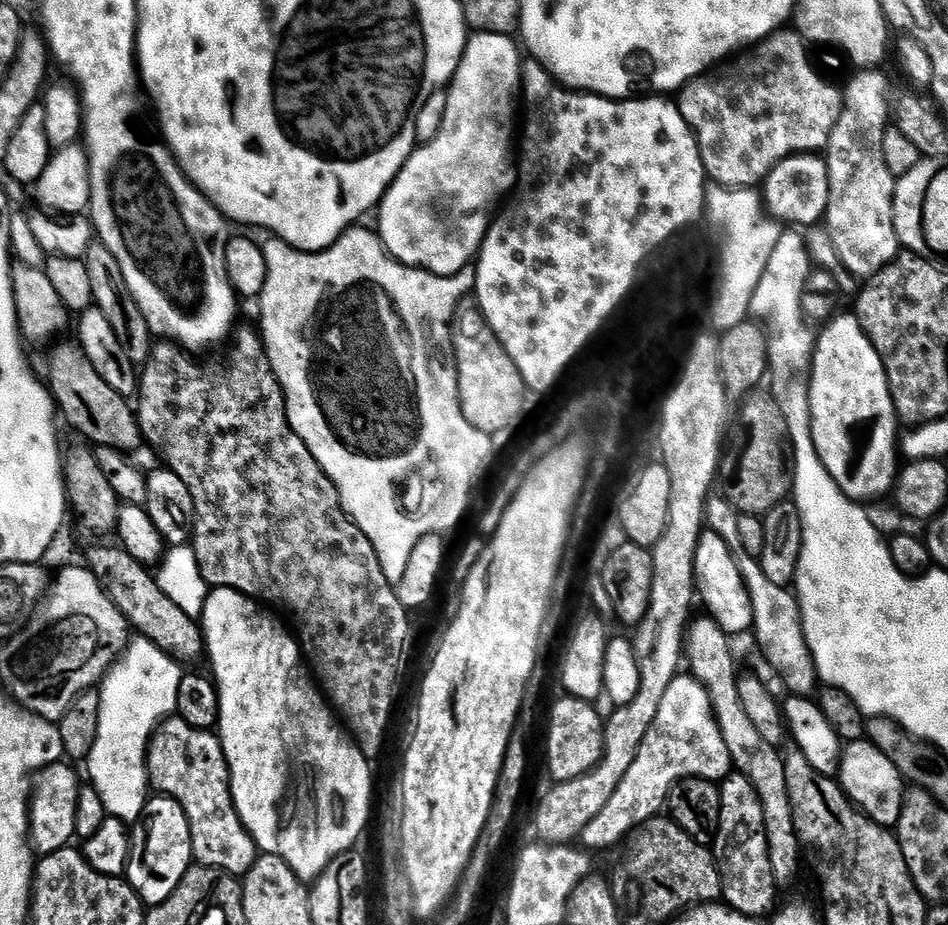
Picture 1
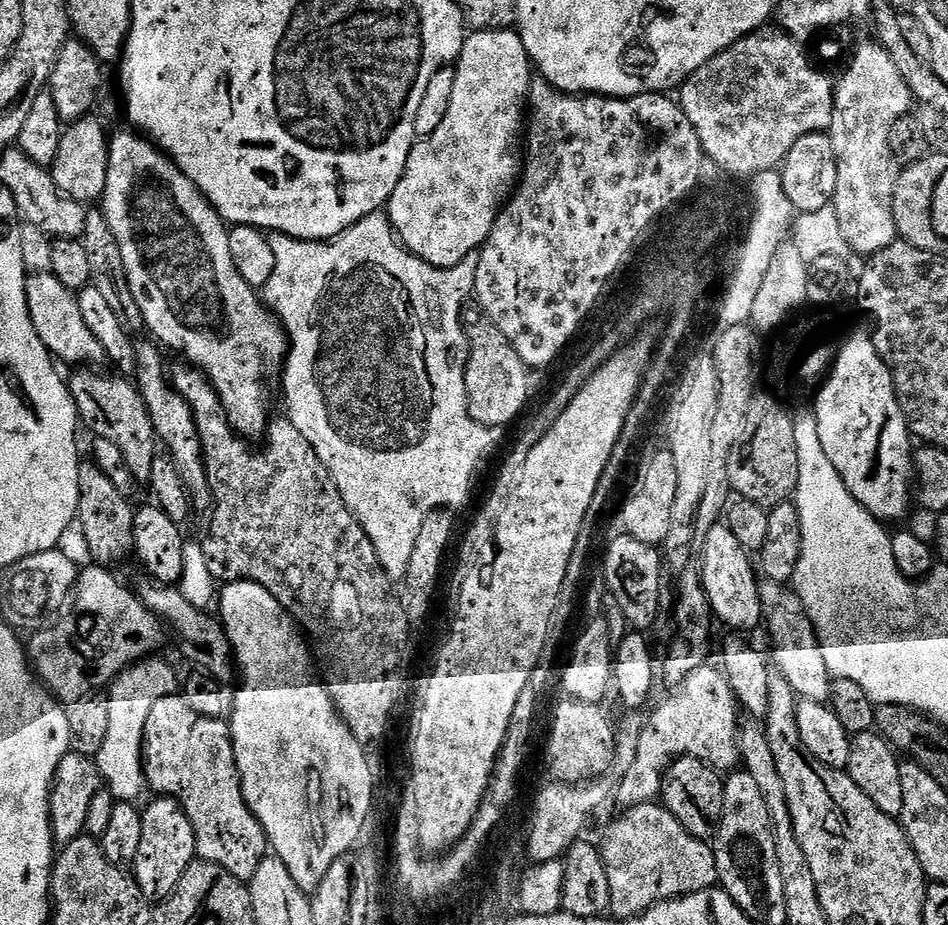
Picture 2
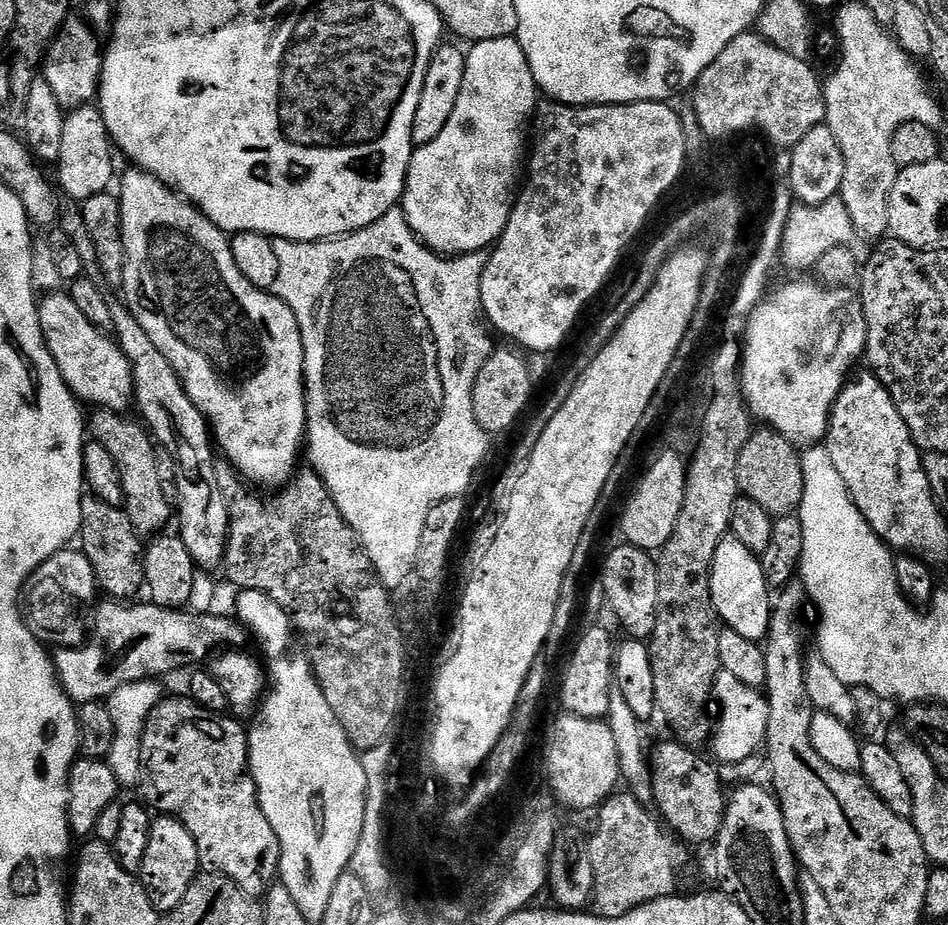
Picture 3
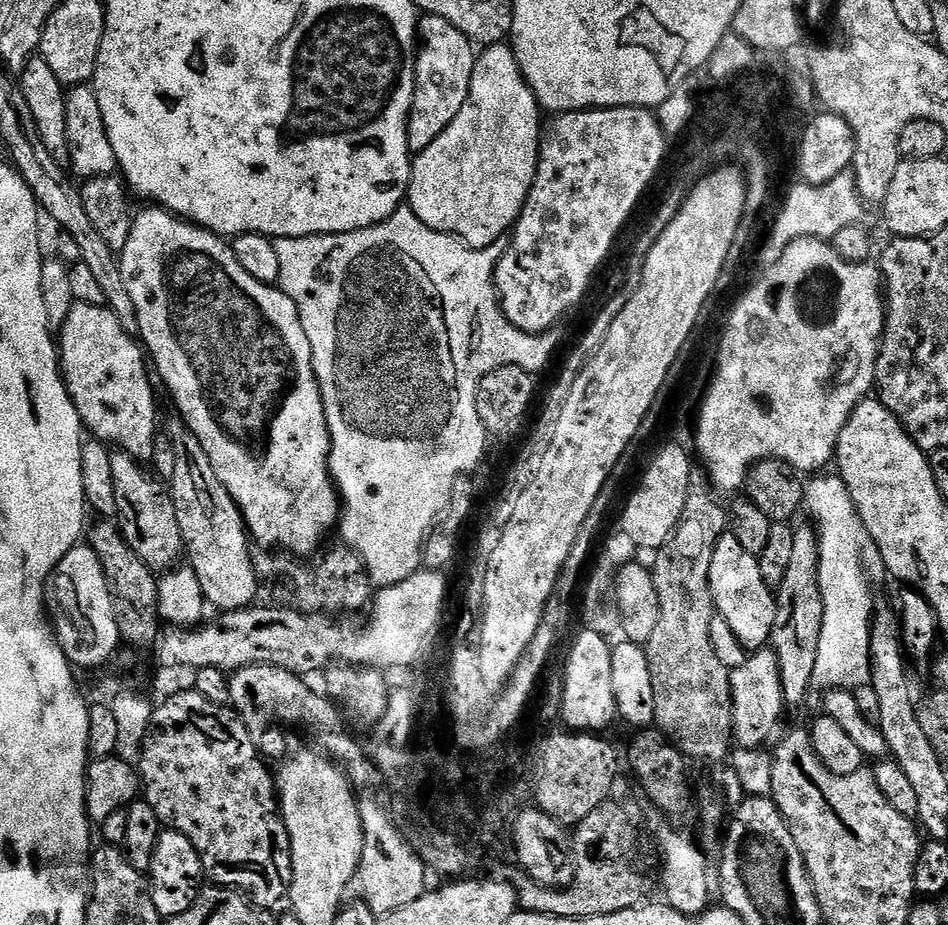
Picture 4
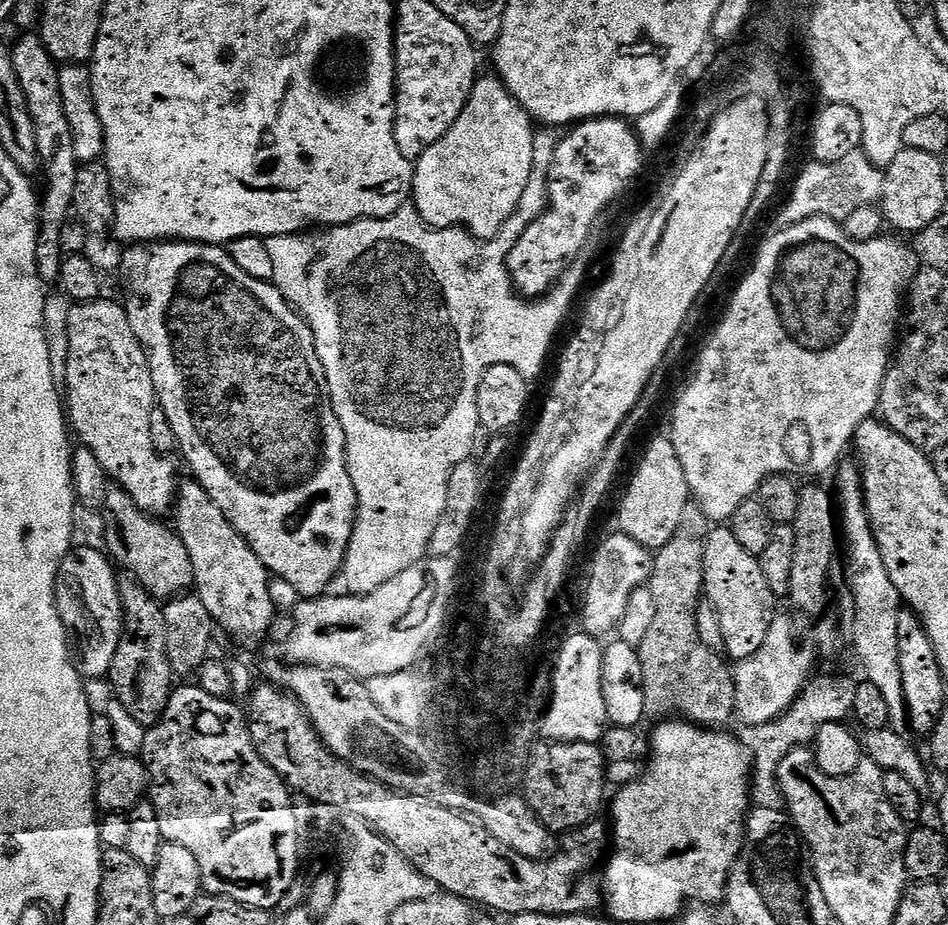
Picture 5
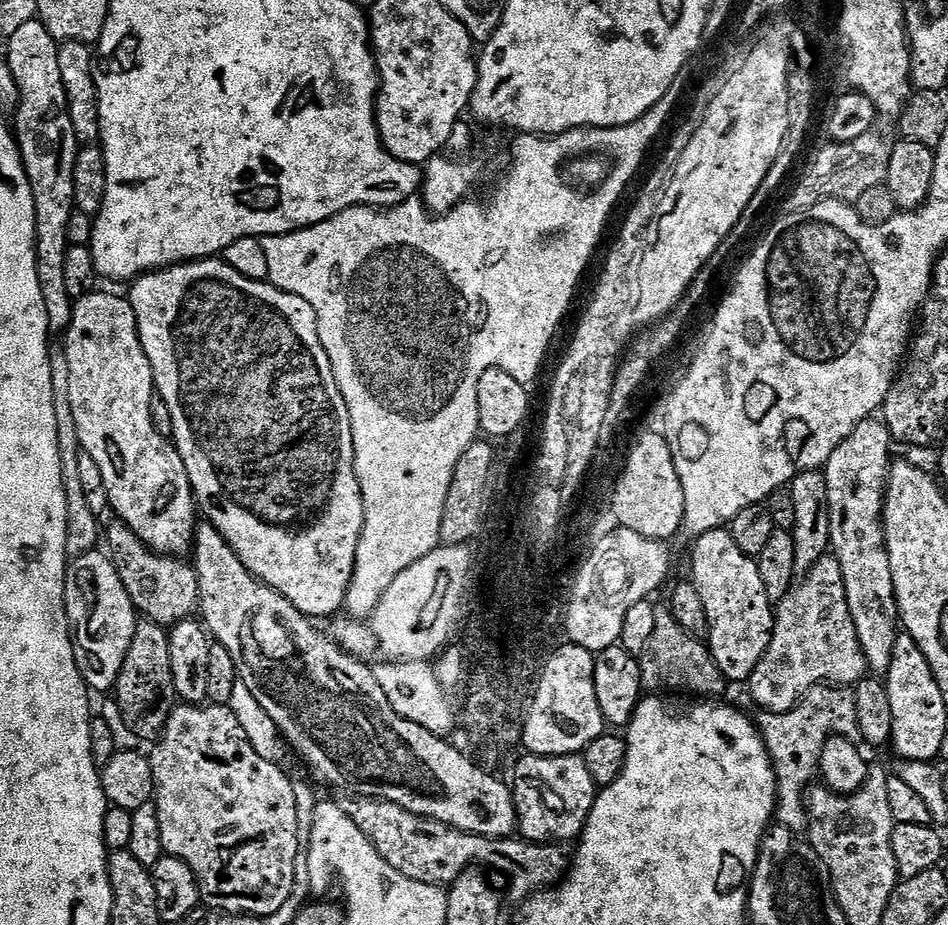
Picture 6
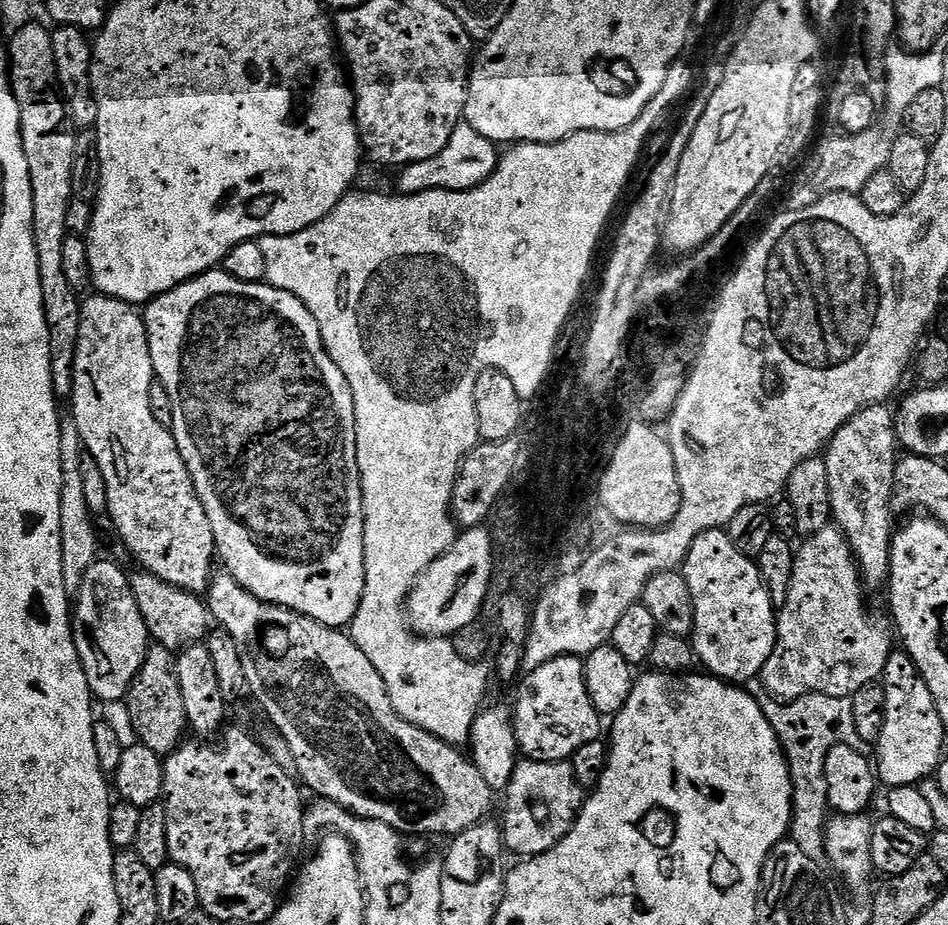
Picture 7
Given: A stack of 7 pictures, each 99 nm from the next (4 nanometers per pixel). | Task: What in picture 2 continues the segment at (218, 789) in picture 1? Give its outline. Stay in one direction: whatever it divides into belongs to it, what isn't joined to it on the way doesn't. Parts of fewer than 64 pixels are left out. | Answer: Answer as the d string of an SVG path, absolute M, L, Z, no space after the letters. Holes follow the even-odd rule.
M184 708L184 724L208 724L204 740L188 744L180 732L156 732L156 712L150 710L144 730L144 779L149 789L171 798L190 818L196 835L196 854L200 860L222 866L245 882L251 881L260 863L269 855L270 845L258 818L248 809L242 790L240 771L232 745L232 733L223 719L215 720Z

